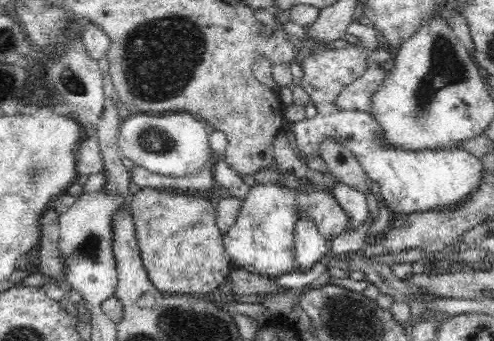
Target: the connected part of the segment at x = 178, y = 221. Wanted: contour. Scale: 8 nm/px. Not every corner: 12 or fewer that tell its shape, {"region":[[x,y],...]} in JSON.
{"region":[[130,196],[140,259],[164,295],[216,297],[234,269],[216,200]]}

